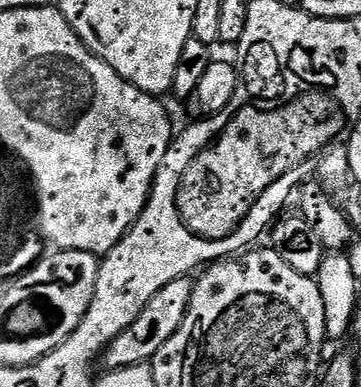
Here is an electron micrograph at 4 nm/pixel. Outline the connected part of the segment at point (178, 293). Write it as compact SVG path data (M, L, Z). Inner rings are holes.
M192 277L180 278L171 280L171 284L167 284L167 288L155 292L155 296L151 296L151 304L147 304L147 308L143 308L143 312L139 312L135 324L131 324L119 336L115 336L115 340L111 340L111 344L105 349L104 369L106 371L122 370L128 366L144 366L152 363L159 348L163 348L163 344L167 344L167 340L171 340L179 332L193 299L194 285Z

